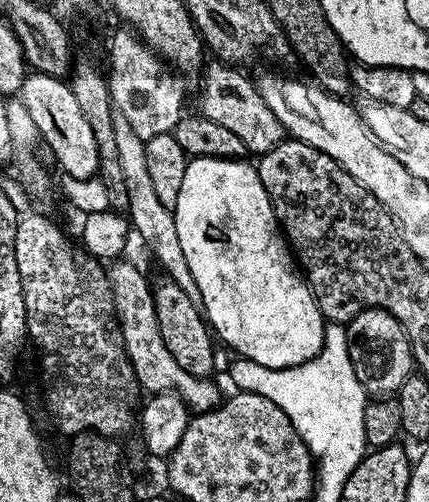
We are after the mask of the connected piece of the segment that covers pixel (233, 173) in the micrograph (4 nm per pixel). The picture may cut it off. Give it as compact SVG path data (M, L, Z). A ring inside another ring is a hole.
M195 156L190 159L187 174L183 174L183 187L179 190L179 202L172 208L175 230L179 233L179 246L183 250L183 258L187 258L187 270L191 270L191 278L195 278L195 286L199 286L201 295L199 304L216 339L220 343L222 340L227 347L234 348L238 357L255 362L264 368L299 366L303 362L315 358L315 354L319 354L319 350L323 346L327 321L315 302L313 291L295 263L295 257L277 223L277 215L273 212L269 195L259 178L256 167L252 163L244 164L245 162L241 158L220 160L214 156Z

